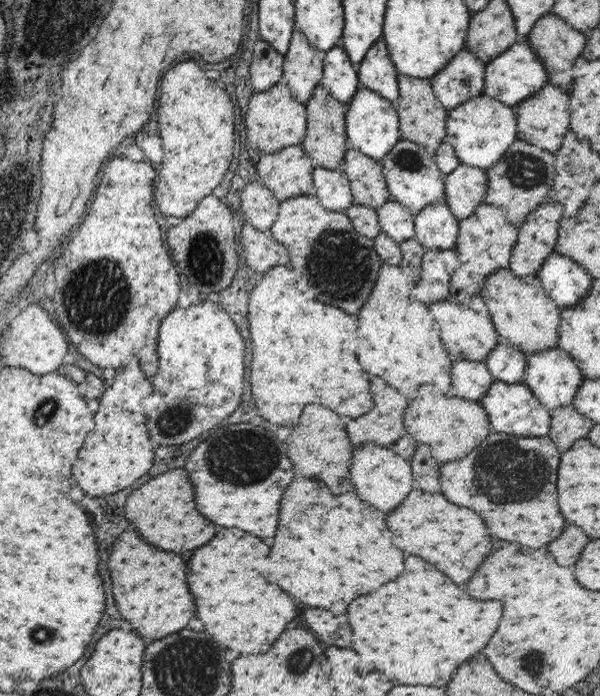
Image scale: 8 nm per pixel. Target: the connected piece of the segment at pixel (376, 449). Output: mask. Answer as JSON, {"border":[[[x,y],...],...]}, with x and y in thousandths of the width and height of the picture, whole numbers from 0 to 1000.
{"border":[[[623,636],[593,642],[583,668],[583,684],[587,684],[587,695],[597,704],[597,713],[637,736],[653,736],[692,701],[683,662]]]}

